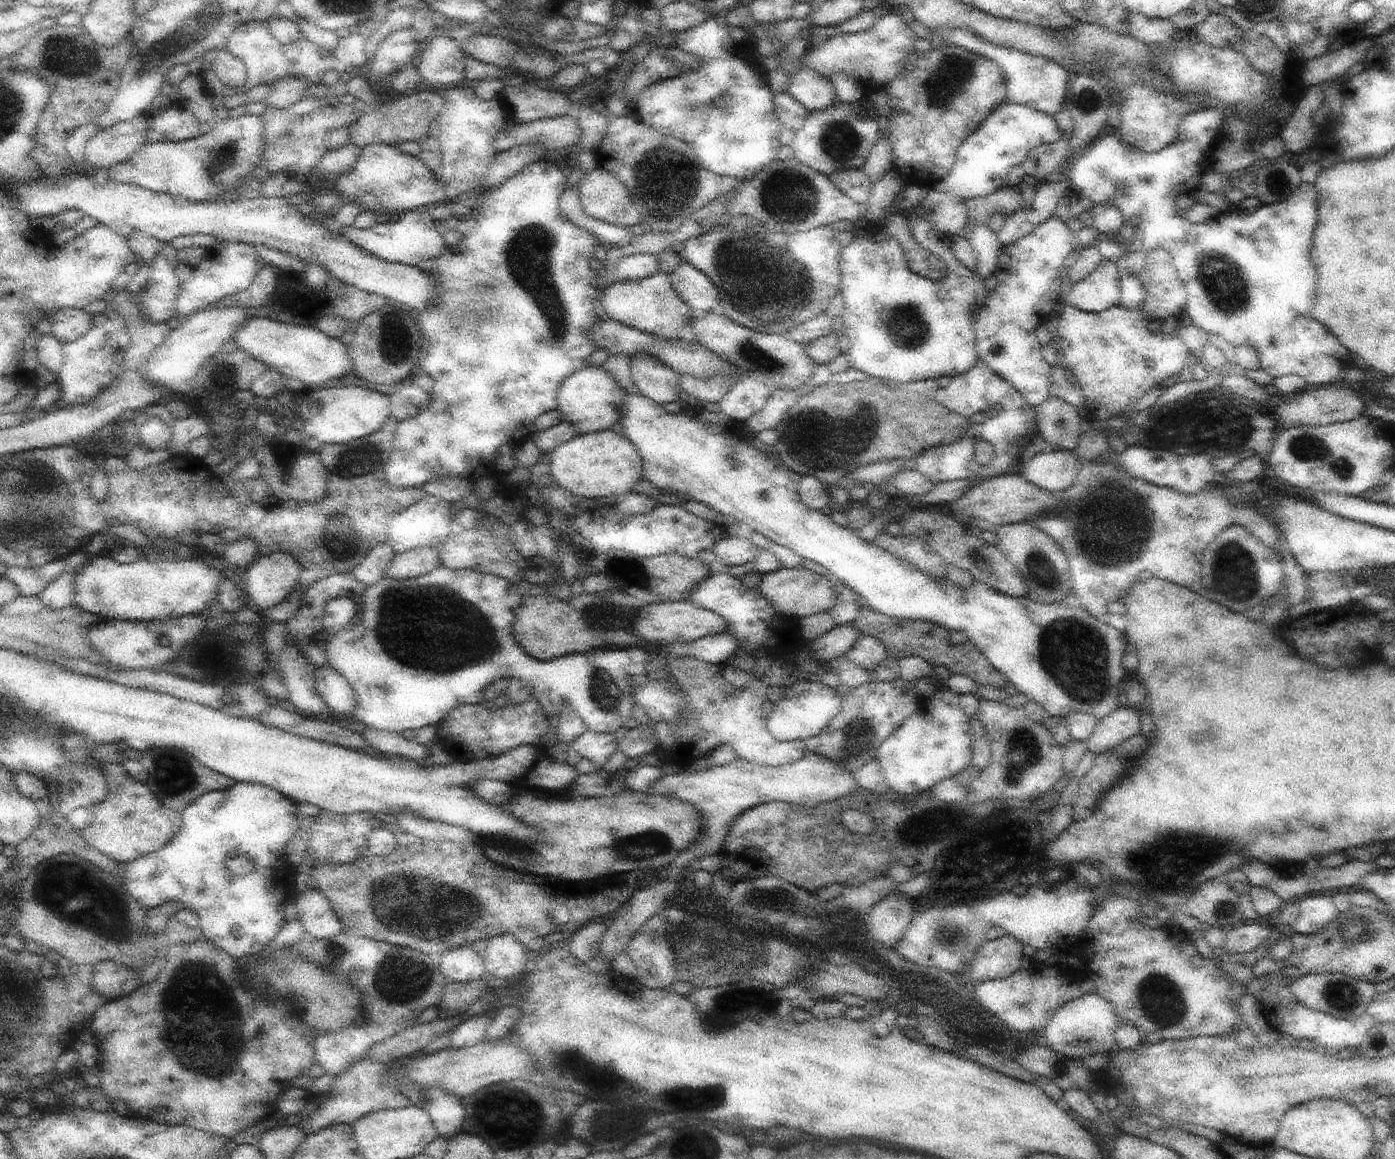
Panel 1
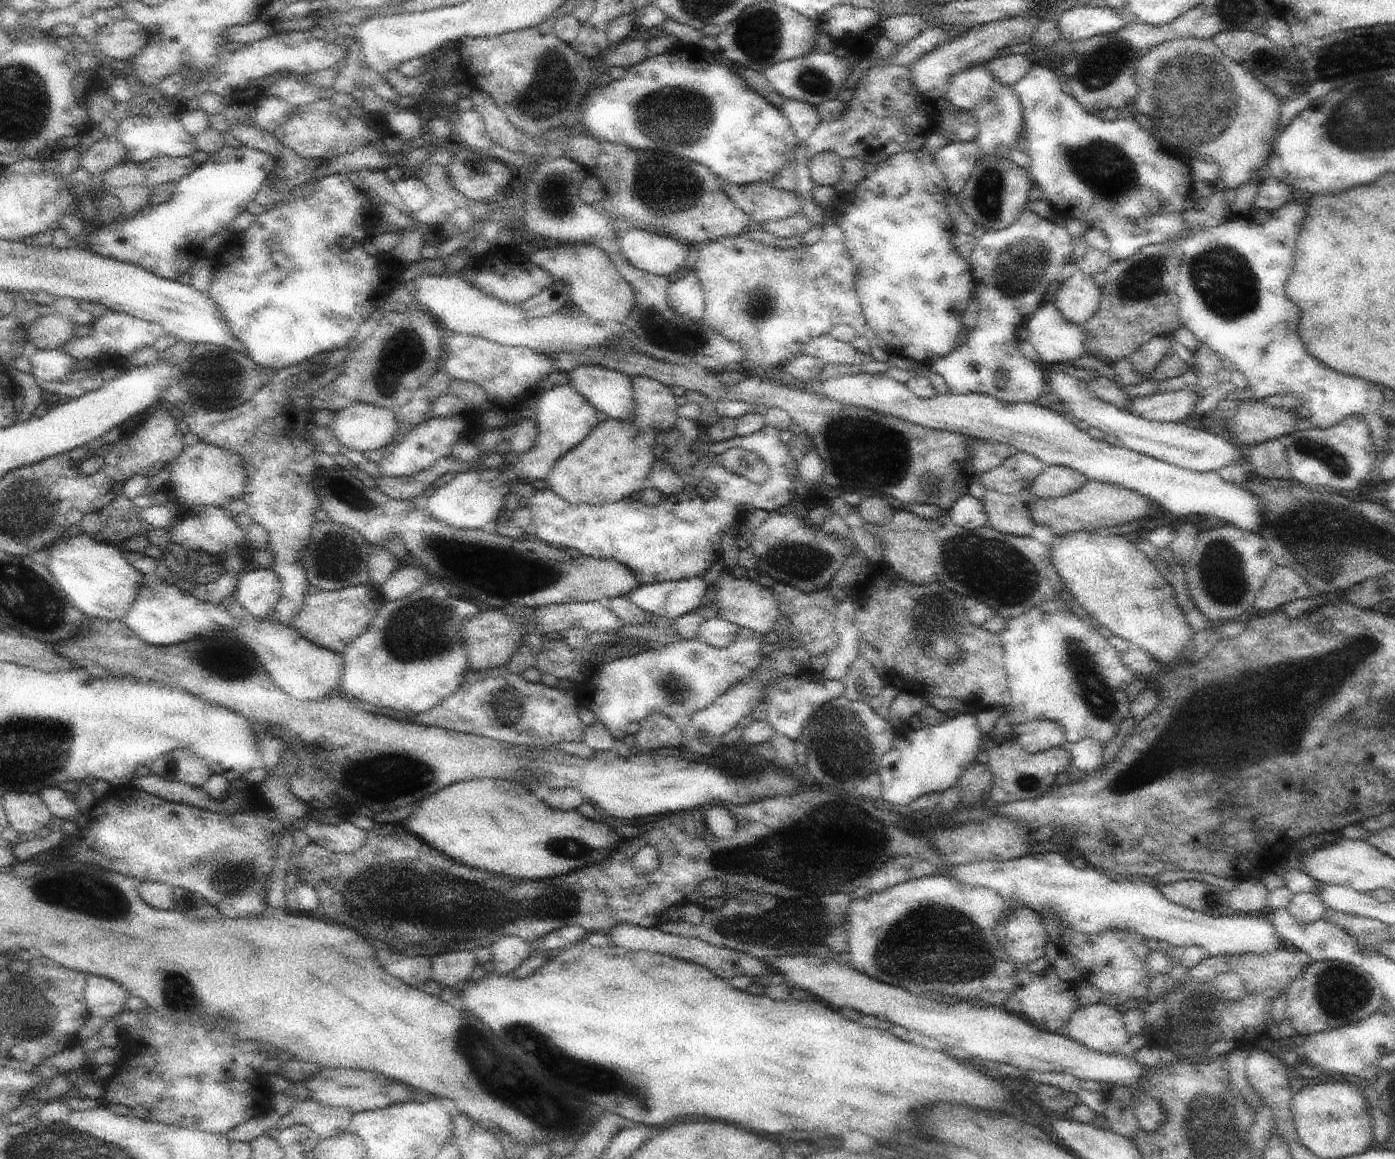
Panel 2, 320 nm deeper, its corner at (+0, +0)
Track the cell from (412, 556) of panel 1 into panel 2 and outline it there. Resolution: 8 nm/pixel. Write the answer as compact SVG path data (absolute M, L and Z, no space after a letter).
M402 566L380 586L384 602L401 599L420 590L428 582L429 577L425 568Z

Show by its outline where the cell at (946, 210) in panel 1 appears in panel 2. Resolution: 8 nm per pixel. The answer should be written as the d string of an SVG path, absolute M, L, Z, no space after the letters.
M977 138L969 141L956 141L935 152L938 168L944 173L947 185L958 190L968 182L975 164L981 156Z

